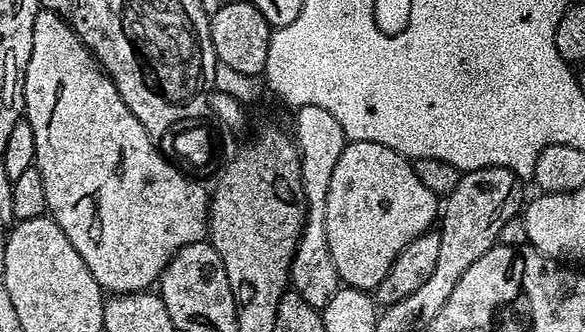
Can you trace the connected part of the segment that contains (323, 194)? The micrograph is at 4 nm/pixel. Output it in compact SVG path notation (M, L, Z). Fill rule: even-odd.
M300 106L294 114L295 134L293 133L293 138L299 152L303 196L308 207L307 223L303 226L303 232L291 261L289 286L301 300L305 300L305 304L321 312L327 307L329 300L333 300L333 296L341 289L337 264L333 264L333 256L329 252L329 240L325 232L325 208L333 168L337 168L337 160L349 140L343 135L341 124L337 124L337 120L333 120L333 116L329 116L329 112L325 112L323 108Z

